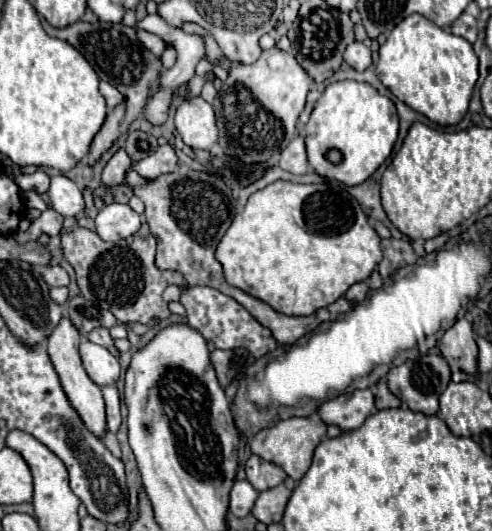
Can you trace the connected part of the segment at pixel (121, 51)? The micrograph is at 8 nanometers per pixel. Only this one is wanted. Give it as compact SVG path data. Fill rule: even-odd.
M42 19L42 25L44 25L44 29L46 29L46 33L50 37L58 37L58 39L64 39L70 45L74 45L88 59L88 63L94 67L94 71L98 73L98 77L102 81L108 81L114 87L118 87L118 91L122 91L122 95L124 95L124 101L118 107L114 107L112 111L108 111L104 125L100 127L98 135L90 143L90 151L88 151L86 161L88 163L96 163L100 159L100 155L122 133L128 131L130 123L140 117L142 107L144 107L144 103L148 99L148 89L160 77L162 61L160 61L160 57L156 57L154 53L150 53L140 43L140 39L136 37L136 29L126 27L122 23L116 23L116 25L112 25L112 23L96 23L96 25L90 25L90 23L84 23L84 21L76 21L76 23L68 25L68 27L64 27L64 29L56 29L48 21Z

